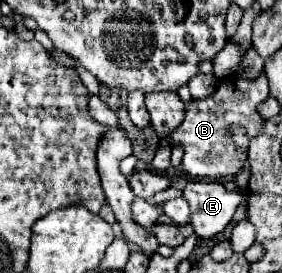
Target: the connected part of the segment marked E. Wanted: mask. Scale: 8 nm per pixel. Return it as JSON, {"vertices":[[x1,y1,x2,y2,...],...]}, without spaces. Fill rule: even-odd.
{"vertices":[[189,181,183,197,191,203,191,225,201,239,215,237,233,219,237,207,243,203,243,189,227,191,215,181]]}

